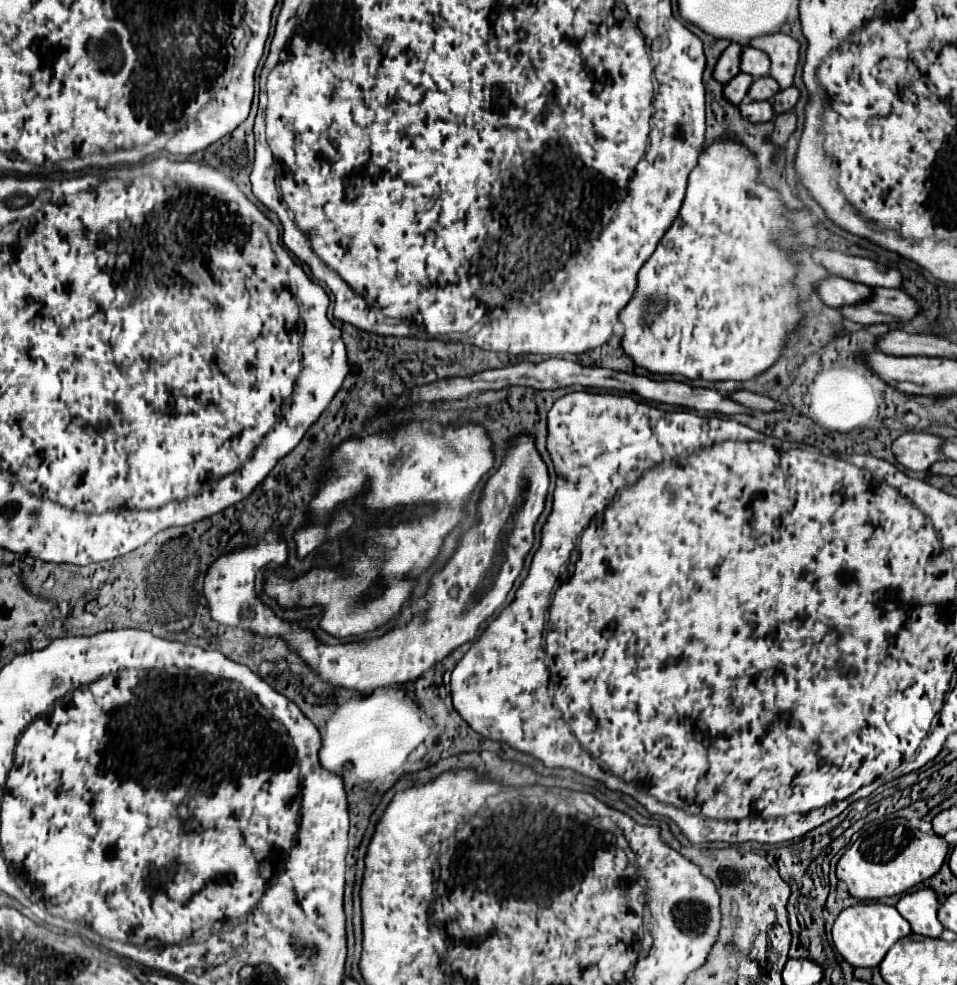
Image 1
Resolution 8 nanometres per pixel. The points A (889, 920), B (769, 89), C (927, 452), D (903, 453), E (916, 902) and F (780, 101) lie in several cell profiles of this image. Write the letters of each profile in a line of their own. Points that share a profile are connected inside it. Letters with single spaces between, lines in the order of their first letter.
A
B
C D
E
F

